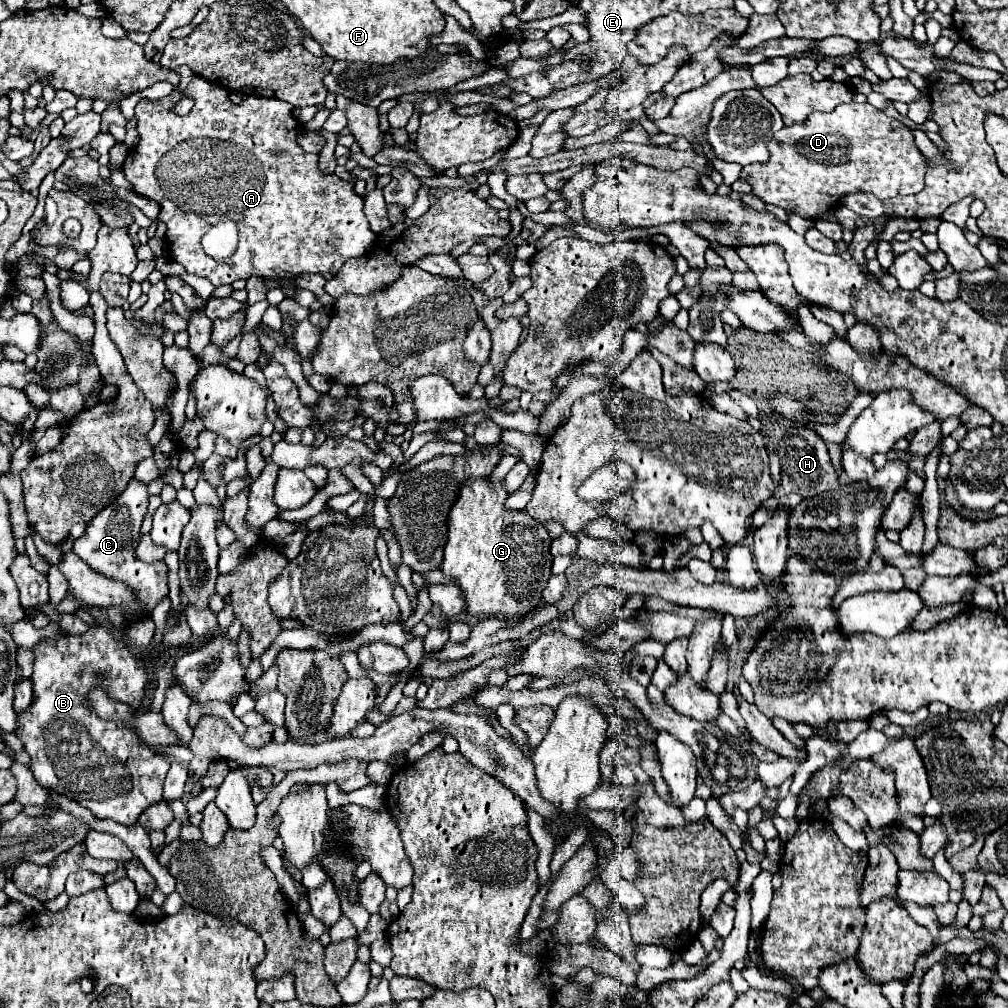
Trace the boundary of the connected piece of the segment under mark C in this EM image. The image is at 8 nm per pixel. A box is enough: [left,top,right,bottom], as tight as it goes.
[73,477,169,611]

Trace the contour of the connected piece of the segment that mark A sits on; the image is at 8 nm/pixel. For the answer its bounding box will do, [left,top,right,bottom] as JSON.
[123,65,375,287]

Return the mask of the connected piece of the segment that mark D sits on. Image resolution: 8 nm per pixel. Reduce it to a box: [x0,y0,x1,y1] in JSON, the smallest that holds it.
[741,103,925,219]

